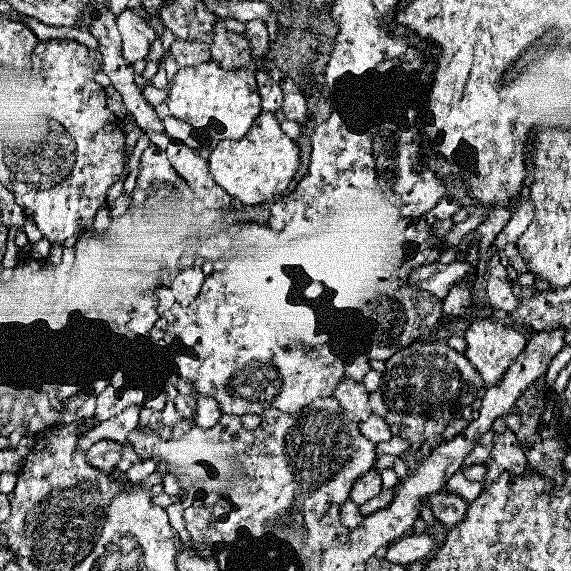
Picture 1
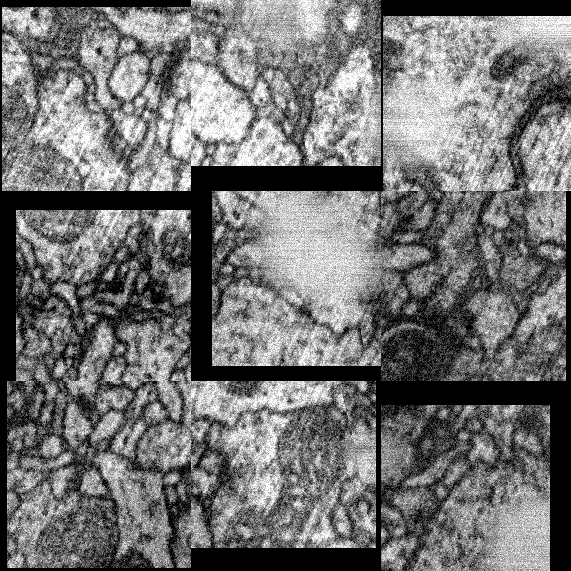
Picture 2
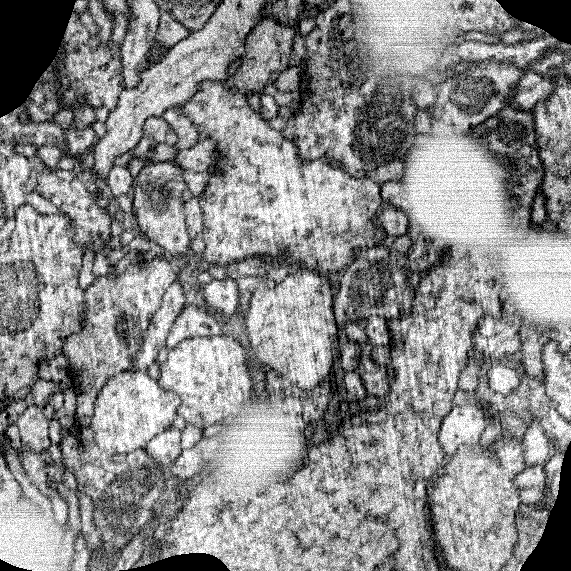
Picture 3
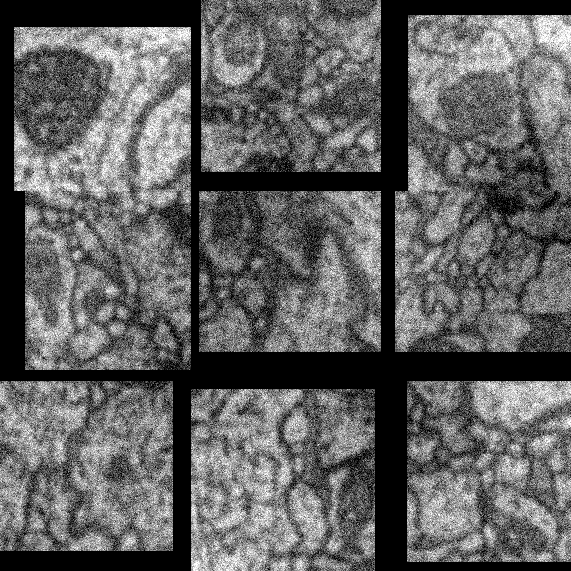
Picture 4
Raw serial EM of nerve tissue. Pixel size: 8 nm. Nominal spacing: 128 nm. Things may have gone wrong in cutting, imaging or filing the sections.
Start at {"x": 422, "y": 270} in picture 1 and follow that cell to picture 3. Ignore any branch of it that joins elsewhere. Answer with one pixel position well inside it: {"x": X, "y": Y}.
{"x": 378, "y": 334}

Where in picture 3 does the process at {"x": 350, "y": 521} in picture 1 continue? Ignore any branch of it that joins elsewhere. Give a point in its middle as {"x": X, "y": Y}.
{"x": 425, "y": 95}

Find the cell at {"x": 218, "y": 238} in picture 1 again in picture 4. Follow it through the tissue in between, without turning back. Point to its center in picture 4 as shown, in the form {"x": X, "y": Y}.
{"x": 494, "y": 440}

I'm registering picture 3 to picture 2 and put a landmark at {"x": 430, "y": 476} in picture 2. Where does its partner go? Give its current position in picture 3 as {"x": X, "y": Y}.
{"x": 515, "y": 180}

